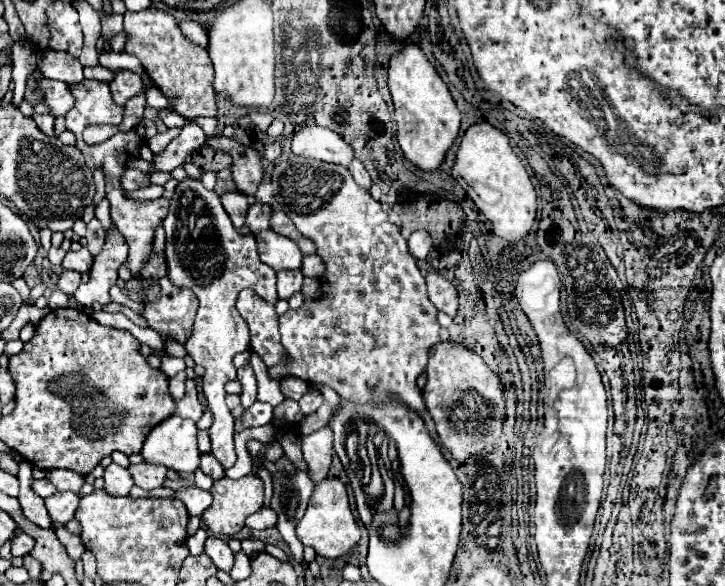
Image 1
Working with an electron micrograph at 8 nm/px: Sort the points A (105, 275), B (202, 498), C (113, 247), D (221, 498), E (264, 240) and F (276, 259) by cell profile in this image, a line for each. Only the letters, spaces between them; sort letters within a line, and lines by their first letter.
A C
B
D
E F

